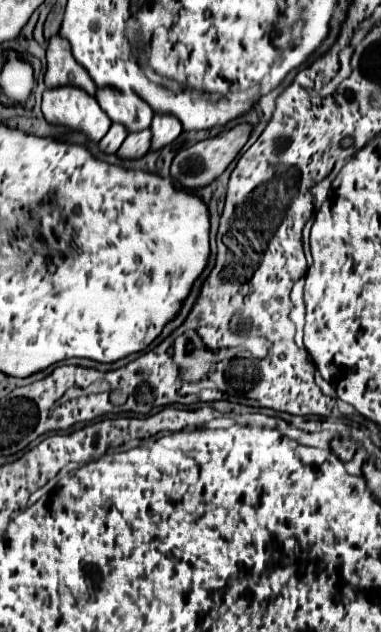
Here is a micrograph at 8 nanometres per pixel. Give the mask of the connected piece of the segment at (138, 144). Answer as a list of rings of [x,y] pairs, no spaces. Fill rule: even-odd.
[[[149,129],[141,131],[141,133],[127,135],[127,139],[119,147],[117,155],[119,155],[119,159],[141,159],[149,151],[149,143],[151,143],[151,131]]]

